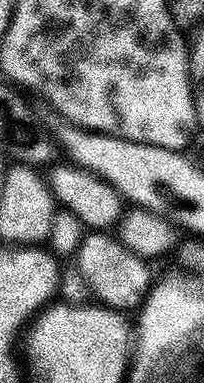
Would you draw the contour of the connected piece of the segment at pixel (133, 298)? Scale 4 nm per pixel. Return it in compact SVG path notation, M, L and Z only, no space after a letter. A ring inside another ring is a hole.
M89 232L81 242L75 255L77 270L85 281L85 286L94 294L96 301L111 310L122 312L136 311L149 295L151 277L150 263L146 259L135 256L131 248L127 248L113 232Z

